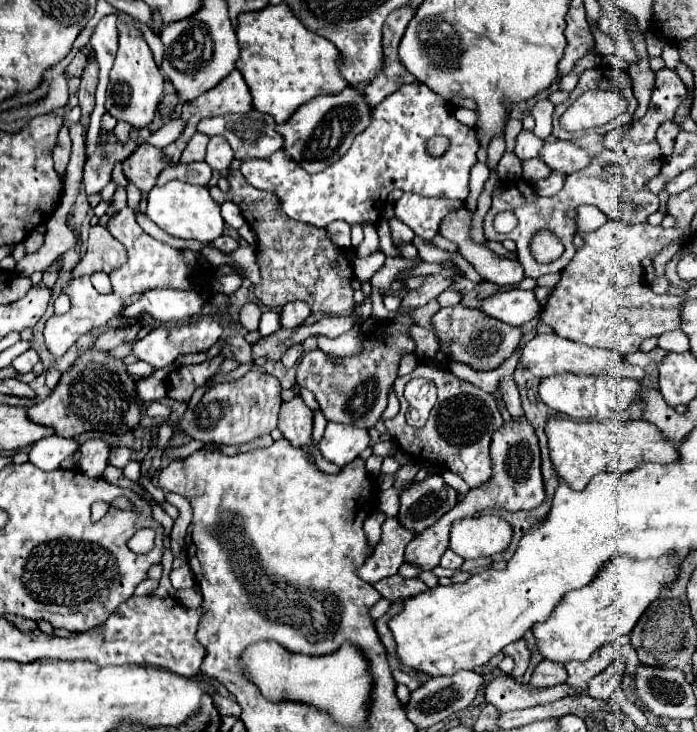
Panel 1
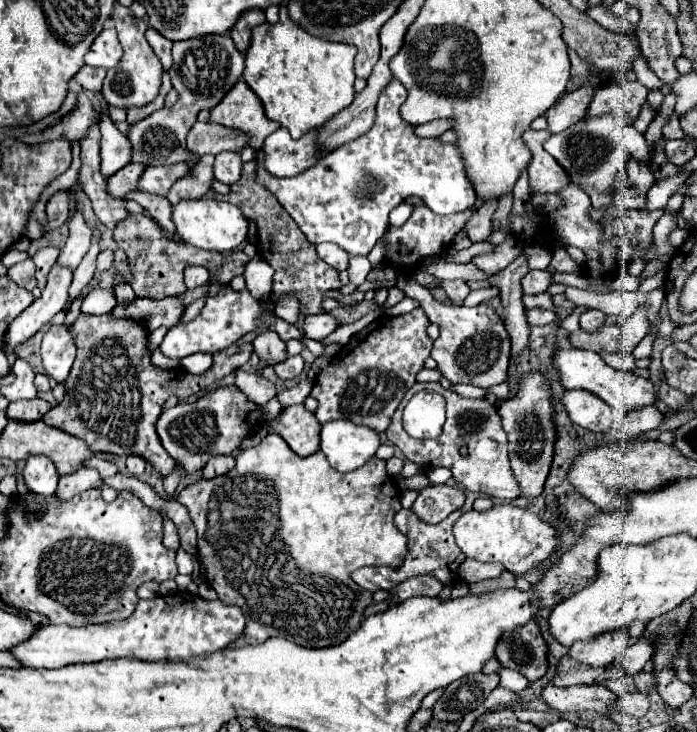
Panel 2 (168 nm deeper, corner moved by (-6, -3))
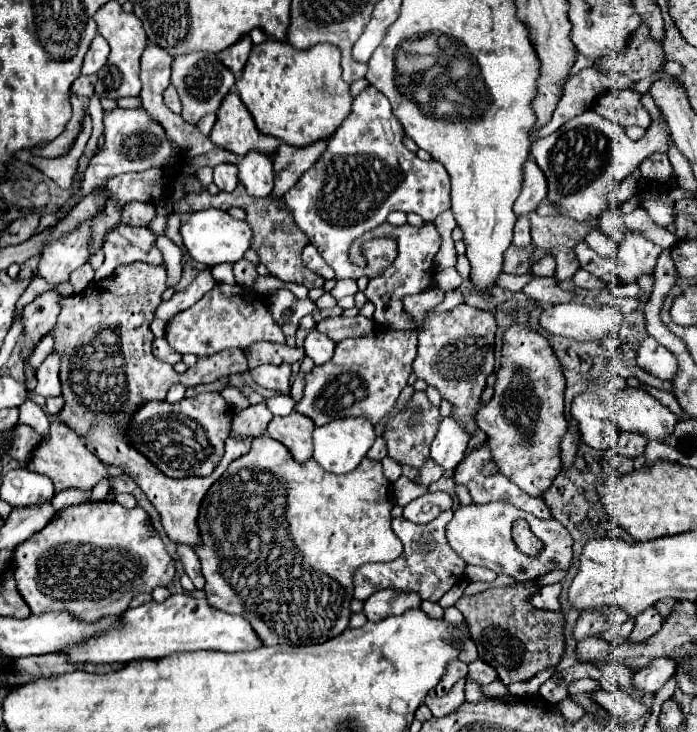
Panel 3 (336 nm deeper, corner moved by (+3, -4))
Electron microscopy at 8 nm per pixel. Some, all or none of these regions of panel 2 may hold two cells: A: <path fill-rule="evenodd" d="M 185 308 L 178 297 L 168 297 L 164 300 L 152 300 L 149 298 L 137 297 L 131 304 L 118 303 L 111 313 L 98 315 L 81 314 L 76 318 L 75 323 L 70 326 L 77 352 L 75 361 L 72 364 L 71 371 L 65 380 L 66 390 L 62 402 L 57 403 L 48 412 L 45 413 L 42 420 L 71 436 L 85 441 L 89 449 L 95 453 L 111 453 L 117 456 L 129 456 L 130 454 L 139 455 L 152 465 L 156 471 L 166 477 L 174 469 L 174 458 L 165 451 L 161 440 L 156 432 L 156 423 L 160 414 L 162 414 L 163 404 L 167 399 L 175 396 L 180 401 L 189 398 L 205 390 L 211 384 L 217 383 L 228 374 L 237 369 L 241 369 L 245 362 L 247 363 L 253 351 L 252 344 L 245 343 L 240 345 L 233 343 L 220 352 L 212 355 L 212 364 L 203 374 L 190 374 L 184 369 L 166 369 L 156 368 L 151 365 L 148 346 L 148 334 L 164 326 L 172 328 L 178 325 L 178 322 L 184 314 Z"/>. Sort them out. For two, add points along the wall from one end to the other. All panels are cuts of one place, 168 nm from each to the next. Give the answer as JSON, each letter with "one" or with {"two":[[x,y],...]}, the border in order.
{"A":{"two":[[111,313],[118,320],[125,319],[138,322],[148,333]]}}

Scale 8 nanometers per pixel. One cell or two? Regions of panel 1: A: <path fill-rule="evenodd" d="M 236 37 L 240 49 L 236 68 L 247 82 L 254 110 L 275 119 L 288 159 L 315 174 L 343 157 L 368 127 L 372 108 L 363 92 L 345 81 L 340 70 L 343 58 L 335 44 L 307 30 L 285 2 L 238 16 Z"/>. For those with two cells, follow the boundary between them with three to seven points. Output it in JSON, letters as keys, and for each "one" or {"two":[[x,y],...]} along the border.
{"A":{"two":[[347,87],[337,93],[320,94],[310,98],[286,120],[276,124]]}}

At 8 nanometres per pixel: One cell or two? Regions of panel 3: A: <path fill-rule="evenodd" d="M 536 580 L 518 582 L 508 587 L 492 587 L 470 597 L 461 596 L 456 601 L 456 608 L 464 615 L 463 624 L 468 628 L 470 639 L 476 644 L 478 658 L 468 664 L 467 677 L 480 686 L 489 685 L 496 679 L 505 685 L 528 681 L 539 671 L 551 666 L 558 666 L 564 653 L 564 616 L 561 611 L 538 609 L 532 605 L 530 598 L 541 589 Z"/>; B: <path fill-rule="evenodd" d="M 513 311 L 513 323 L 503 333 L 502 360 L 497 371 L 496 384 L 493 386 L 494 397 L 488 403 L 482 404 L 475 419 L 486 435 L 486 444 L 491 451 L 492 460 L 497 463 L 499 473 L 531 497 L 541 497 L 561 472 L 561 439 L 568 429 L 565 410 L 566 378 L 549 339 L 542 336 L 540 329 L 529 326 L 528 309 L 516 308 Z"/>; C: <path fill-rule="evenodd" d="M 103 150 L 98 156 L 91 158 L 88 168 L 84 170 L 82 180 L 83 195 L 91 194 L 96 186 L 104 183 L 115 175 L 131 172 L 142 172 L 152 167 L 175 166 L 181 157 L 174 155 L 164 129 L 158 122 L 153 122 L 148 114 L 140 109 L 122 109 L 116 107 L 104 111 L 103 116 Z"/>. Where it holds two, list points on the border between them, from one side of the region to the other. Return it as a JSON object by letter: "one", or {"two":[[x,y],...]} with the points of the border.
{"A":{"two":[[478,658],[487,663],[499,677]]},"B":"one","C":"one"}

